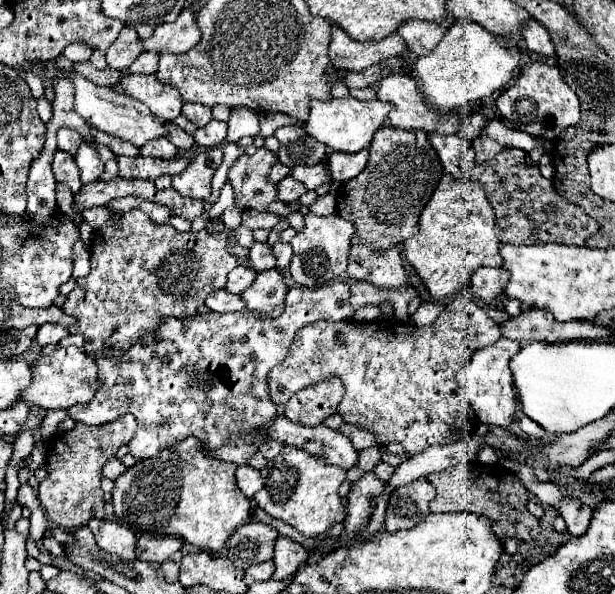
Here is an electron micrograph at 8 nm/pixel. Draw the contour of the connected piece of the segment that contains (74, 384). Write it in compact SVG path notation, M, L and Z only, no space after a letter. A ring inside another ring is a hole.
M69 346L69 348L57 348L49 356L41 356L29 364L31 370L31 384L21 392L21 400L31 408L69 408L73 404L89 402L93 398L93 392L97 388L97 370L93 366L93 358L85 354L81 348Z

